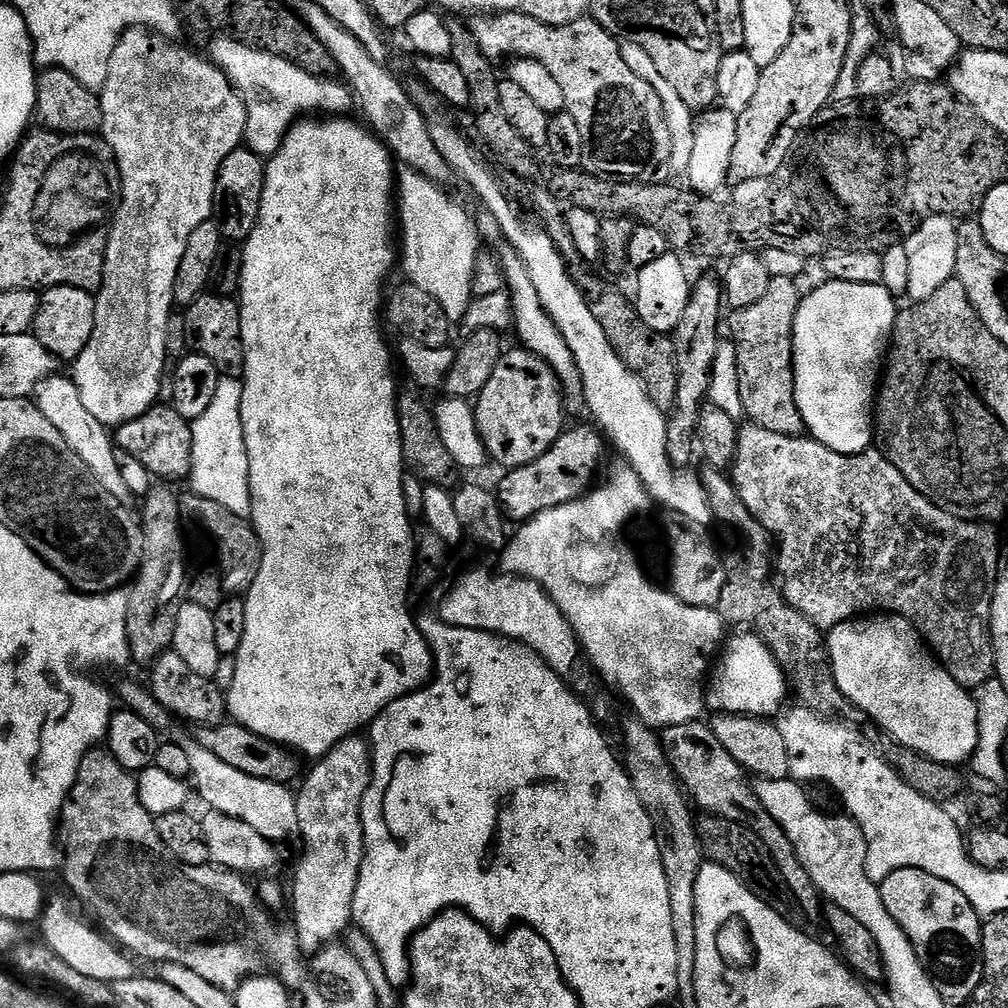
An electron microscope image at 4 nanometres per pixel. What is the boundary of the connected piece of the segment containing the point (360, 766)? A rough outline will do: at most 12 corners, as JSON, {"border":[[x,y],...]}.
{"border":[[335,741],[295,793],[292,914],[308,954],[343,937],[372,749]]}

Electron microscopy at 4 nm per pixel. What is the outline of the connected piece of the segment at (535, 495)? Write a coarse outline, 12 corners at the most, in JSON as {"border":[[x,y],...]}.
{"border":[[561,432],[533,464],[503,473],[509,521],[530,520],[589,491],[606,440]]}

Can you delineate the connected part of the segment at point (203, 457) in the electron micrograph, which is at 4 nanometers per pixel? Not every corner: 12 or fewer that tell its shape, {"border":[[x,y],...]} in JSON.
{"border":[[243,383],[191,421],[191,491],[247,517]]}

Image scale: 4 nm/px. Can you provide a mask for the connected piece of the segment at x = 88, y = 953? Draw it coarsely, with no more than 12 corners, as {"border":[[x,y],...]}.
{"border":[[49,899],[43,943],[71,969],[107,986],[133,961],[107,935]]}

